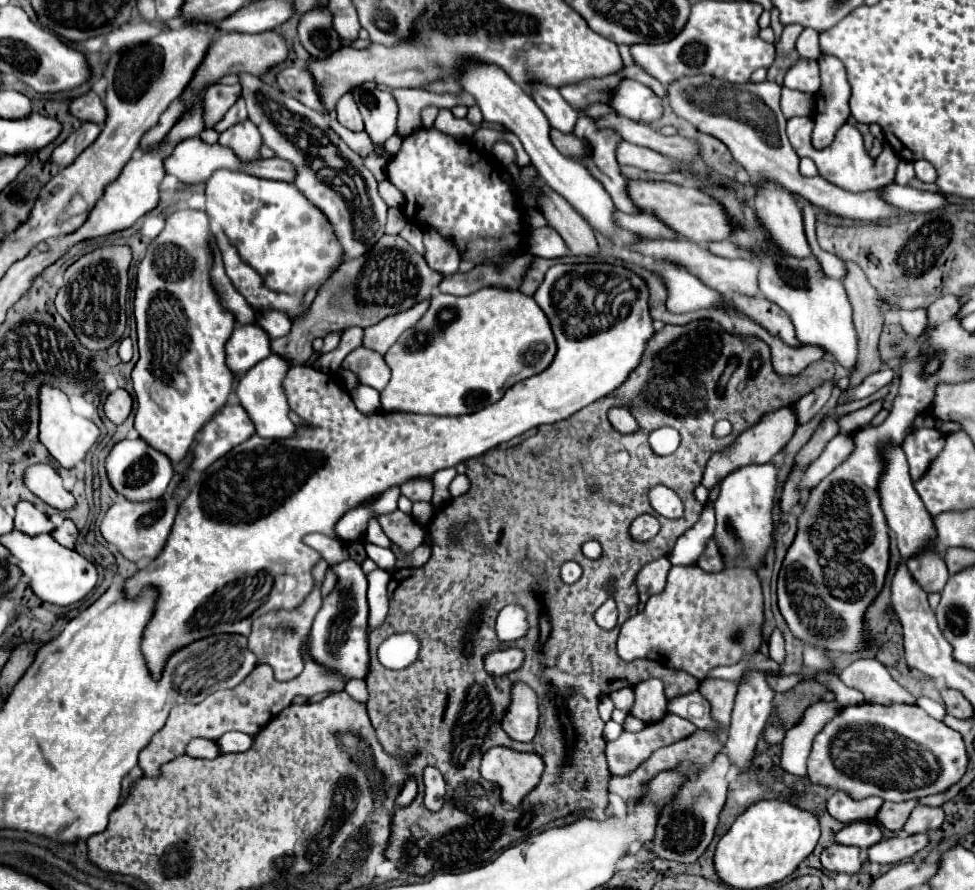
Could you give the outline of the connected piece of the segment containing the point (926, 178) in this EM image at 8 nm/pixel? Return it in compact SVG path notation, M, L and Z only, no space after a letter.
M917 160L917 162L913 162L915 164L915 176L919 178L919 180L923 180L923 182L935 182L935 168L929 164L929 162L925 162L925 160Z

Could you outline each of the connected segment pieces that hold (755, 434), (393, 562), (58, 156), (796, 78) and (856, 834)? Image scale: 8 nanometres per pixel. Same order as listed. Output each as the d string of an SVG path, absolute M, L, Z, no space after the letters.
M791 406L785 408L785 410L775 410L773 414L767 414L767 418L763 418L757 426L745 430L731 446L727 446L725 450L711 456L711 460L707 462L701 484L707 490L713 490L727 474L731 474L737 468L743 468L743 466L749 466L749 464L767 464L767 462L771 462L773 456L777 452L781 452L785 448L785 444L791 440L795 428L797 428L797 420L795 420L795 414L793 414Z
M367 542L367 554L369 554L371 560L375 560L377 566L383 566L383 568L397 566L397 558L389 548L381 548L381 546L375 546L375 544Z
M83 122L79 130L75 130L63 144L59 144L53 154L51 154L51 162L57 166L69 166L71 162L75 162L75 158L97 138L97 134L101 132L99 124L93 122Z
M799 60L785 76L785 86L799 92L815 94L821 88L821 78L815 60Z
M873 820L845 824L843 830L839 830L837 838L835 838L835 842L839 842L839 844L859 846L863 850L867 850L869 846L873 846L879 840L883 840L883 832L881 832L881 826Z

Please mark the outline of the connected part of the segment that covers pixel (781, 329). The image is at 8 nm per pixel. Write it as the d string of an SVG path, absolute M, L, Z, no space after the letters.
M733 294L733 302L737 302L739 310L751 318L753 322L757 322L759 326L763 326L767 332L771 332L773 336L781 338L787 346L803 346L797 336L795 336L795 326L789 320L789 314L785 314L785 310L781 310L777 304L769 302L763 296L757 298L743 298L741 294Z

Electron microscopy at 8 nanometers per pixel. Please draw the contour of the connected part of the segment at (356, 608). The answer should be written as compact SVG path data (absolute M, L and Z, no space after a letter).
M347 558L333 566L335 574L339 576L335 590L329 598L323 600L323 608L315 616L311 638L313 638L313 652L309 654L317 662L341 670L347 678L365 678L369 652L367 652L367 576L361 566Z

